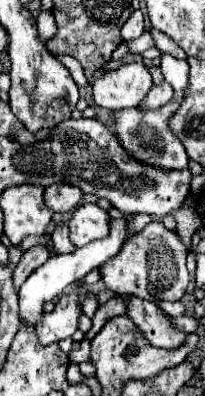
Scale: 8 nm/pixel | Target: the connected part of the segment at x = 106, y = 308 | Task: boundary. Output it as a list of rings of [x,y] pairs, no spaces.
[[[111,297],[107,303],[103,303],[99,307],[97,315],[93,317],[93,327],[85,337],[91,339],[95,333],[99,333],[99,329],[105,325],[105,321],[109,321],[111,317],[117,317],[117,315],[125,315],[125,313],[127,313],[127,301],[123,297]]]

